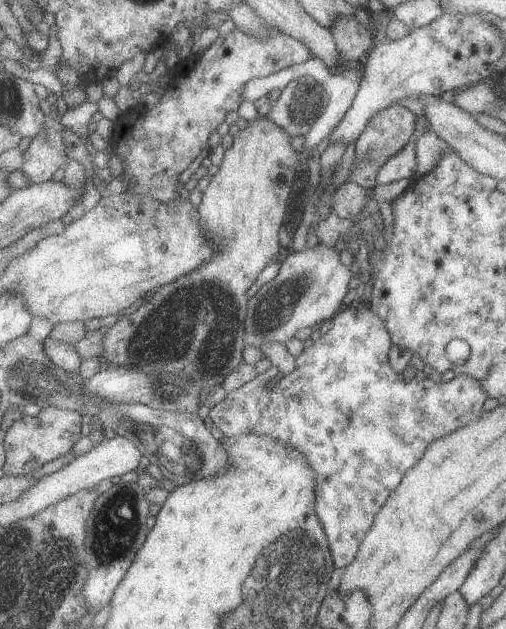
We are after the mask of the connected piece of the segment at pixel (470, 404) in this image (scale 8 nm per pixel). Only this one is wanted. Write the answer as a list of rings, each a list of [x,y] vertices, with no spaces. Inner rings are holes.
[[[358,301],[343,307],[331,319],[331,327],[325,335],[321,335],[307,349],[295,359],[296,367],[291,373],[282,375],[278,368],[270,366],[265,373],[258,374],[250,383],[243,388],[227,393],[225,399],[209,411],[209,417],[213,425],[224,435],[224,438],[239,438],[243,435],[254,434],[257,436],[270,436],[285,446],[292,448],[302,456],[303,460],[313,468],[314,471],[314,515],[317,517],[322,531],[324,532],[328,549],[335,568],[345,568],[355,558],[359,543],[363,535],[371,528],[376,512],[387,500],[387,497],[394,491],[401,482],[407,469],[410,469],[423,456],[426,448],[443,435],[451,434],[453,431],[472,423],[483,412],[482,405],[486,400],[485,391],[481,388],[480,381],[472,379],[467,375],[455,376],[447,383],[434,383],[428,379],[403,381],[402,377],[391,369],[387,355],[391,347],[390,338],[379,320],[379,317],[372,313],[369,307]],[[273,381],[273,387],[267,389],[267,383]]]

